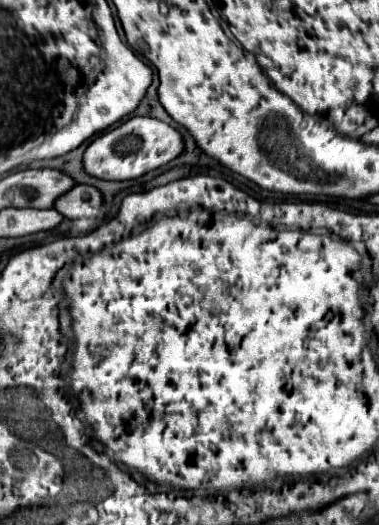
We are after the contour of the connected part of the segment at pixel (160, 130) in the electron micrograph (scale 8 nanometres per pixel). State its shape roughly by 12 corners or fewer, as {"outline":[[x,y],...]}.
{"outline":[[130,117],[86,147],[82,165],[106,181],[136,179],[182,153],[154,117]]}

